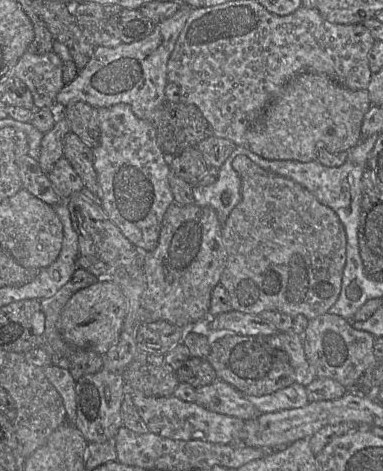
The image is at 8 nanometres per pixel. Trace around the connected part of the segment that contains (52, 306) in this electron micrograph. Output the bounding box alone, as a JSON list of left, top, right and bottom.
[37,267,103,382]

